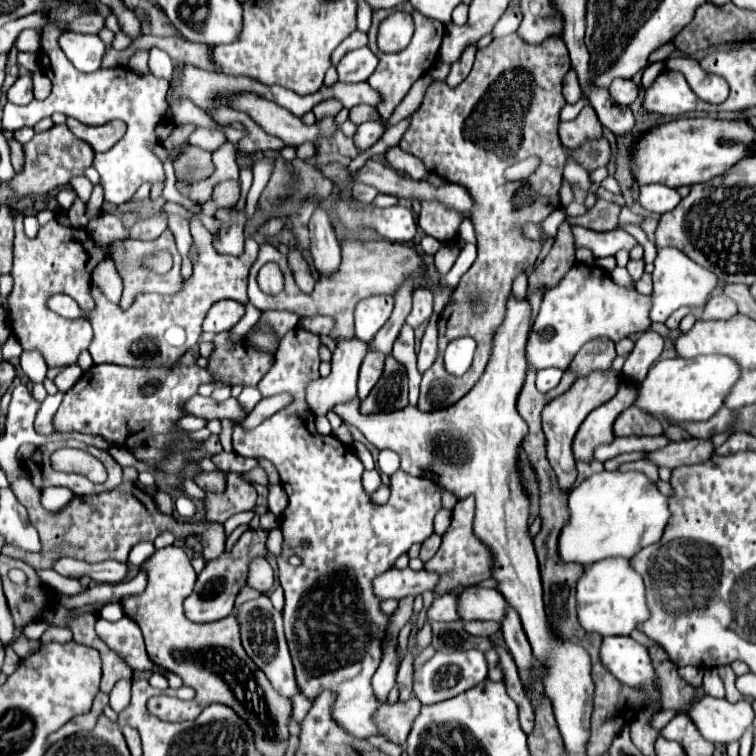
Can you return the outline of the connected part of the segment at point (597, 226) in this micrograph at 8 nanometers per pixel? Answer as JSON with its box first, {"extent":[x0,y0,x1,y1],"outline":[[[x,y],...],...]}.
{"extent":[567,198,621,232],"outline":[[[597,198],[595,206],[589,208],[583,216],[579,216],[579,218],[567,218],[567,220],[571,224],[579,224],[579,226],[585,226],[585,228],[595,230],[595,232],[607,232],[607,230],[617,228],[617,224],[619,224],[617,222],[619,212],[621,212],[619,204],[605,202],[605,200]]]}

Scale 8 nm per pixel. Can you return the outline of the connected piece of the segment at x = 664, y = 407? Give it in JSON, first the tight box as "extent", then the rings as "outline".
{"extent":[633,356,739,424],"outline":[[[727,356],[659,360],[657,364],[651,366],[647,378],[639,384],[633,406],[645,410],[655,418],[663,418],[669,424],[709,420],[723,406],[729,388],[737,380],[739,380],[739,366]]]}

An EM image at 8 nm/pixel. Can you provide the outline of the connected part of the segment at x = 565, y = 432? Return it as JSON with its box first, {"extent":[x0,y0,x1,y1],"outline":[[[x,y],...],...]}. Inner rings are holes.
{"extent":[543,370,621,490],"outline":[[[605,370],[601,374],[589,374],[585,378],[575,380],[575,384],[561,396],[557,396],[555,400],[551,400],[545,410],[543,410],[543,430],[547,436],[547,458],[551,462],[551,468],[557,474],[559,486],[569,490],[577,478],[577,470],[575,470],[575,458],[571,454],[571,442],[575,432],[579,430],[581,422],[589,416],[591,410],[595,410],[597,406],[605,404],[607,400],[613,398],[613,394],[617,392],[621,384],[621,374],[615,374],[613,370]]]}

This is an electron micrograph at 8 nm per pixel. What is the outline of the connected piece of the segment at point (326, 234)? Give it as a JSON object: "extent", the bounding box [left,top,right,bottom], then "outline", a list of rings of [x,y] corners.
{"extent":[309,206,341,276],"outline":[[[321,206],[315,208],[309,220],[309,234],[311,234],[311,256],[313,256],[315,270],[321,276],[333,274],[341,262],[341,248],[325,208]]]}

